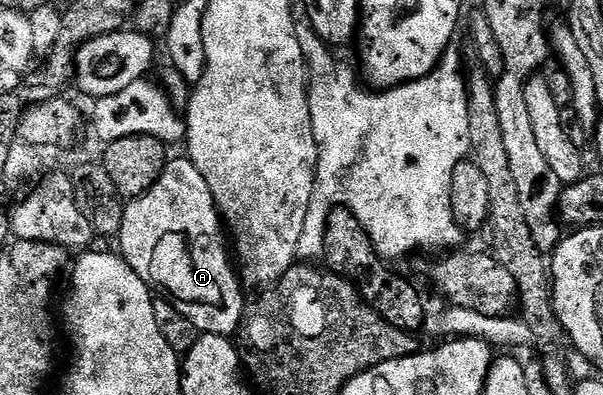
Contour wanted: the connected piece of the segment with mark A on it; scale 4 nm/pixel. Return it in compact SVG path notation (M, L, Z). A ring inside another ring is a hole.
M170 158L153 188L125 207L120 241L119 254L125 264L150 289L162 291L166 300L176 304L194 331L201 335L236 336L245 316L246 292L231 262L217 203L211 197L211 189L207 189L207 181L203 181L203 173L195 169L190 159Z

